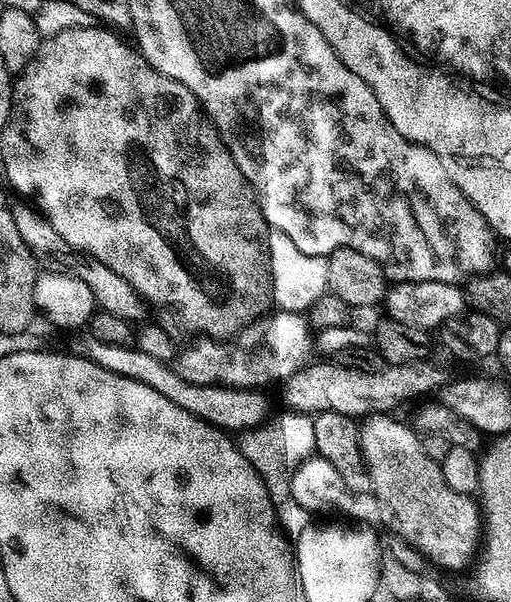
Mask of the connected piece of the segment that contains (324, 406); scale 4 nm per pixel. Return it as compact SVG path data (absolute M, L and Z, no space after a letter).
M430 358L408 362L402 365L386 364L382 371L366 373L358 371L354 367L339 362L322 362L326 364L307 363L300 366L281 381L282 400L287 404L285 406L291 413L317 414L319 412L335 412L345 416L355 418L365 418L371 414L390 414L401 406L405 400L414 400L417 396L426 396L429 392L437 393L444 383L442 372L433 364Z

